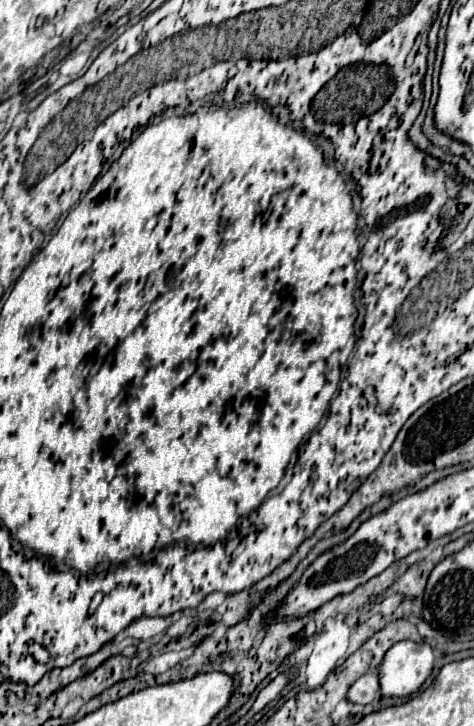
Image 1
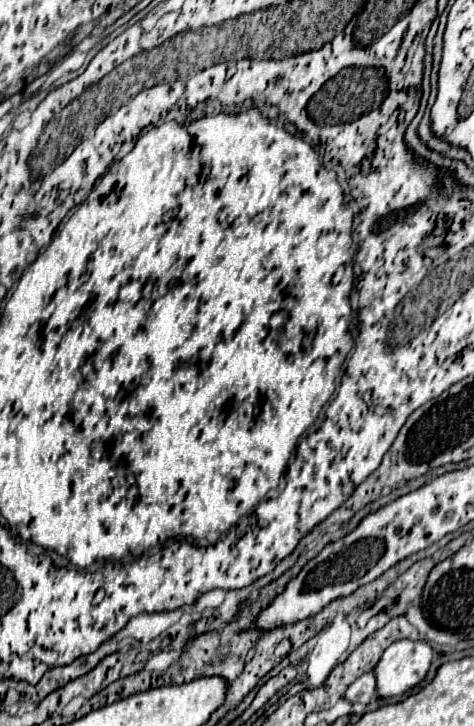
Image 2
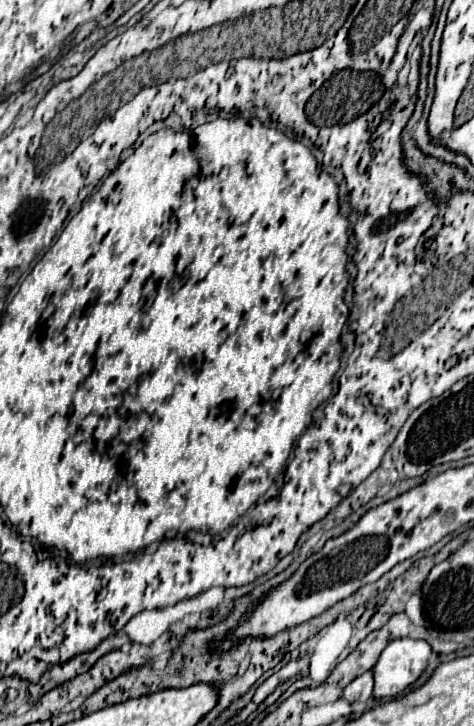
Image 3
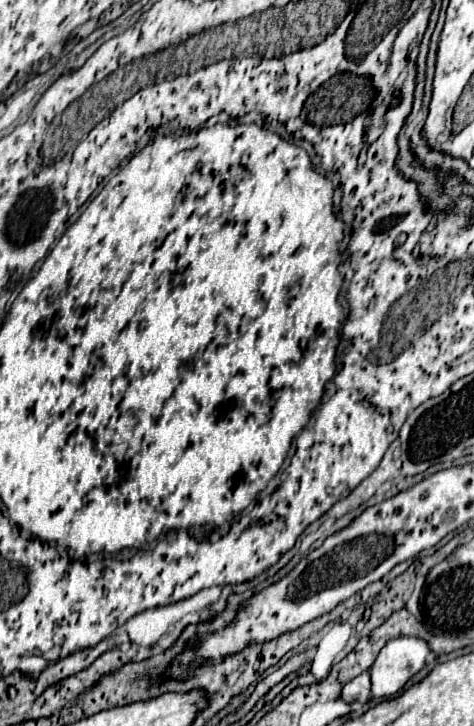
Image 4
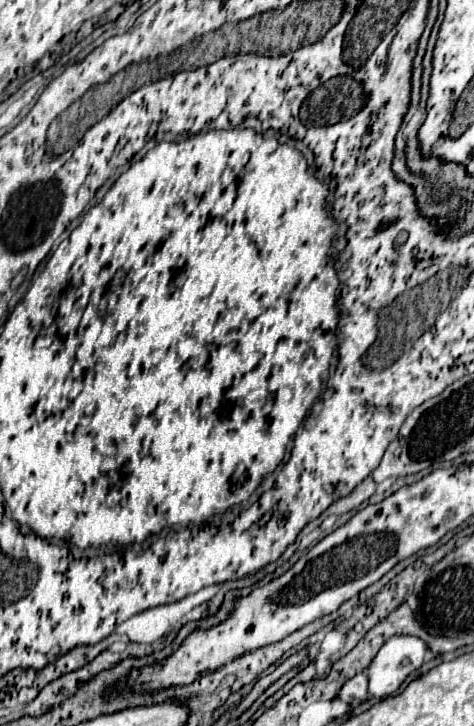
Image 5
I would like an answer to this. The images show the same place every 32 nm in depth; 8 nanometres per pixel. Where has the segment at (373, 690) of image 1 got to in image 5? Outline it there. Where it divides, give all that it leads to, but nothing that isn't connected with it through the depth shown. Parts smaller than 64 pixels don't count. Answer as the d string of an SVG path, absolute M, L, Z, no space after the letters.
M364 672L356 674L350 678L338 692L338 698L344 702L354 702L354 700L366 700L368 698L368 678Z

